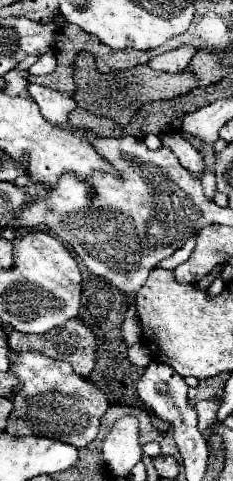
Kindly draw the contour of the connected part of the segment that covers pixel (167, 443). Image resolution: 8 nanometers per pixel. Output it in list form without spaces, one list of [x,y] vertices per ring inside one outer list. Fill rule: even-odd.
[[[171,430],[165,434],[165,438],[159,442],[159,446],[161,446],[161,454],[169,454],[169,456],[173,456],[175,460],[179,460],[179,464],[183,464],[181,456],[179,456],[179,450],[175,448],[175,442],[173,442],[173,436],[171,436]]]

